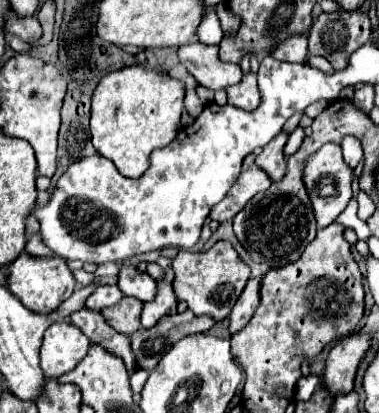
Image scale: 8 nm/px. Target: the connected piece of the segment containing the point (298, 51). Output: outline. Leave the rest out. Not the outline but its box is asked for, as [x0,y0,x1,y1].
[270,35,308,63]

